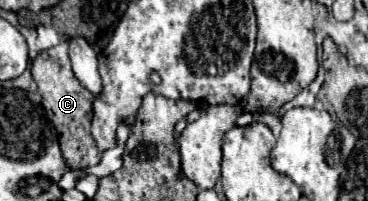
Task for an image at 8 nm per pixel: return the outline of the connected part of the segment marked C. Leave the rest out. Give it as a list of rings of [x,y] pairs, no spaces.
[[[66,40],[36,56],[36,60],[32,62],[32,78],[38,84],[38,94],[42,96],[42,106],[46,110],[46,116],[50,118],[50,122],[58,132],[60,148],[68,168],[86,170],[88,166],[98,164],[102,158],[102,152],[96,150],[96,142],[92,142],[92,136],[90,136],[94,94],[88,92],[84,86],[80,86],[80,82],[72,74]]]

